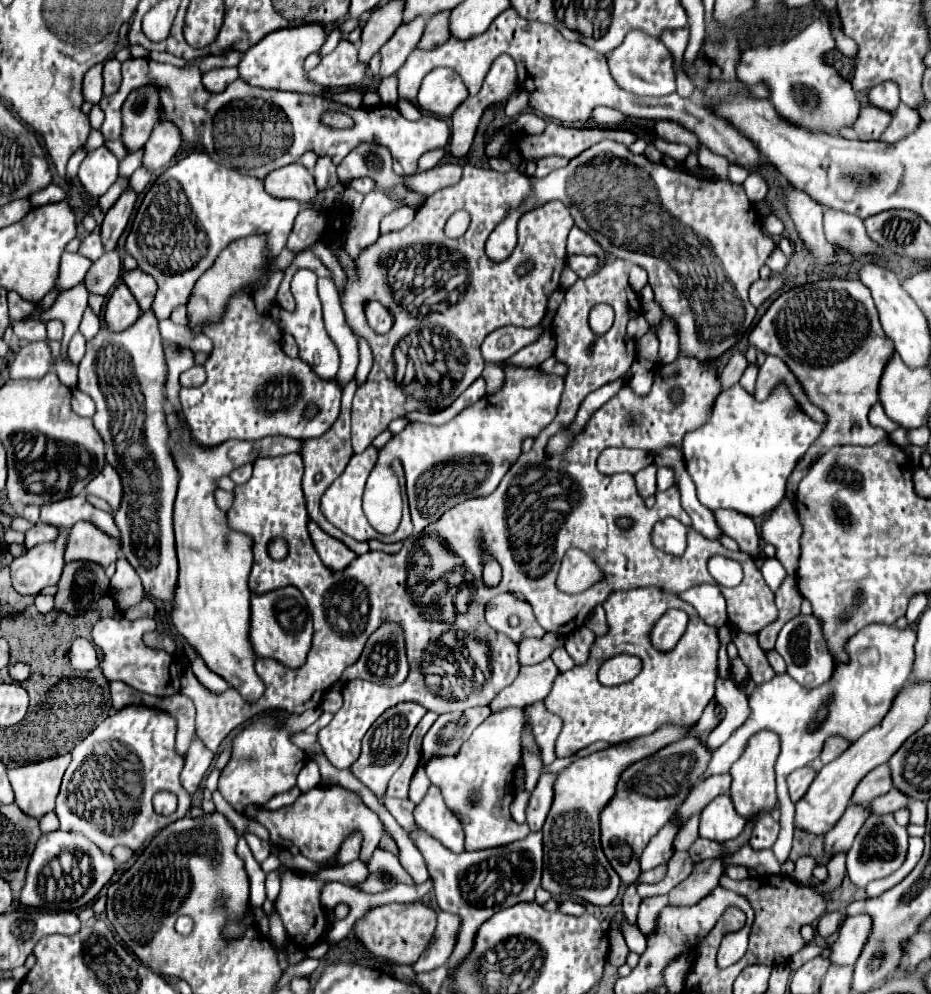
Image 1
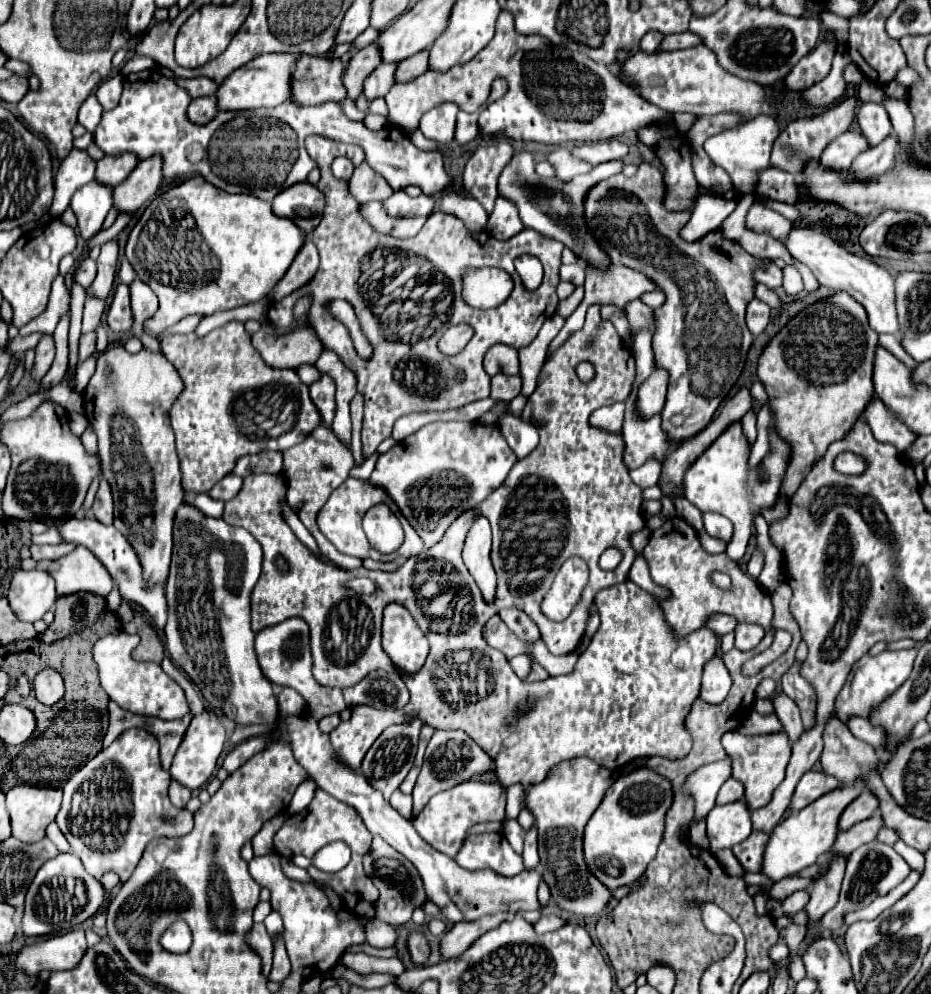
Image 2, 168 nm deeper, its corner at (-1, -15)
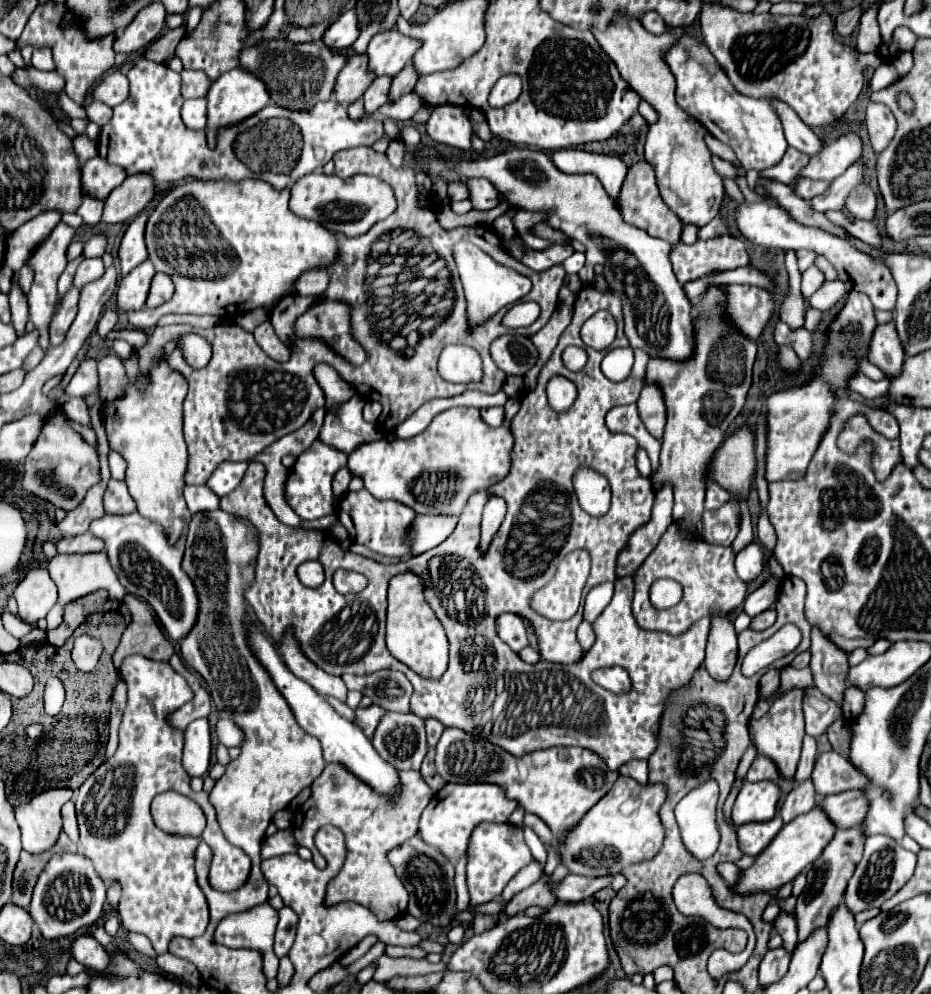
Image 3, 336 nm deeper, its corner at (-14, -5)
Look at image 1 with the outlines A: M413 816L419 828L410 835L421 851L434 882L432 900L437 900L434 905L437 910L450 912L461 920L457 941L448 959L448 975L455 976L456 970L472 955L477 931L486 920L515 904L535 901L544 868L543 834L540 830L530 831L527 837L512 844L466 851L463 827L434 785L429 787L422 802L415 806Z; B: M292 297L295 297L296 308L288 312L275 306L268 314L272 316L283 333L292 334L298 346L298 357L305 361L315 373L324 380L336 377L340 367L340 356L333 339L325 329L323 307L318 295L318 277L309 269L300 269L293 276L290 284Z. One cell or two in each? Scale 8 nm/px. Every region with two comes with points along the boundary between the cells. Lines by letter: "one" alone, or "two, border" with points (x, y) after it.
A: two, border (419, 828), (422, 828), (454, 853), (460, 854), (465, 851)
B: one

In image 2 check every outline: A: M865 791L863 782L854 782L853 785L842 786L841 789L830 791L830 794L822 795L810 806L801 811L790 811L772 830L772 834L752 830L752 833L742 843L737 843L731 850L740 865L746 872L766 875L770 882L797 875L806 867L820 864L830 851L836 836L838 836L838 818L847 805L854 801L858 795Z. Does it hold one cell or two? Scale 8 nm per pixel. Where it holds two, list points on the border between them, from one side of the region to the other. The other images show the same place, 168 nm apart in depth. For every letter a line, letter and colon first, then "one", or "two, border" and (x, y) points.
A: two, border (769, 834), (763, 851), (760, 871)

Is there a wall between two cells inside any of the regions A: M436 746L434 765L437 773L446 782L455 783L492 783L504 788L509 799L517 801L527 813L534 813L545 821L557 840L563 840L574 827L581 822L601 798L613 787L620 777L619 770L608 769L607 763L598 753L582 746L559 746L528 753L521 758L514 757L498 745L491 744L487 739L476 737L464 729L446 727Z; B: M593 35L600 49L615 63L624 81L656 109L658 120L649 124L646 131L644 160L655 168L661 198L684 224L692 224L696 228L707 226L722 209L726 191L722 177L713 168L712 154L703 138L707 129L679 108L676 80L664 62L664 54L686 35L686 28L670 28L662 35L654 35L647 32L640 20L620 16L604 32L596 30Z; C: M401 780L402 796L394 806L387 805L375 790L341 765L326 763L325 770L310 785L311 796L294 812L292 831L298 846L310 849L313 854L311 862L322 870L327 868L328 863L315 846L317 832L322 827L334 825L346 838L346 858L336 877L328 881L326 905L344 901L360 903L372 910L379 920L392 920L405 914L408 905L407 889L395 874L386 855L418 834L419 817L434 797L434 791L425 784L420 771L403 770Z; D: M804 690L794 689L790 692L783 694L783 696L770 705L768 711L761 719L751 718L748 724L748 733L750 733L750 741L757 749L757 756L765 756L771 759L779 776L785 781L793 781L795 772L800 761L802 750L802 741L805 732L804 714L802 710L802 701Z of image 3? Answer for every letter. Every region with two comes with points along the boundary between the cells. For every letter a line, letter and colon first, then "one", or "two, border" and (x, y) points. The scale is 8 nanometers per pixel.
A: one
B: one
C: one
D: one

